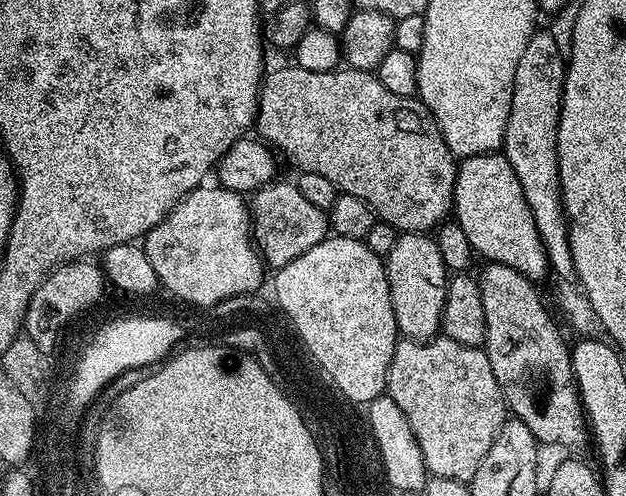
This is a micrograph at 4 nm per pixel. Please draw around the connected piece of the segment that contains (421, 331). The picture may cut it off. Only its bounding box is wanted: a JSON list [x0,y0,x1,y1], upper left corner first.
[385,233,449,341]

